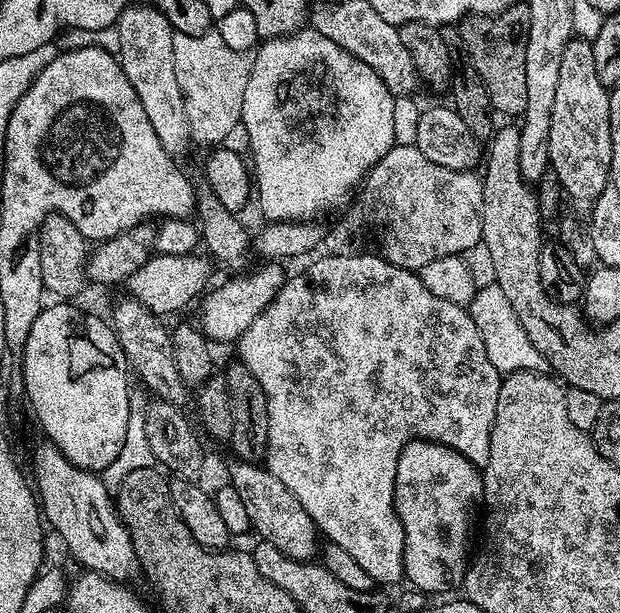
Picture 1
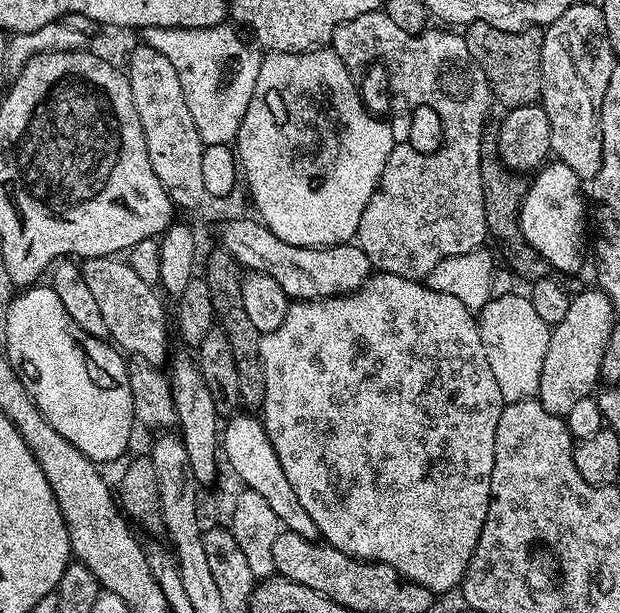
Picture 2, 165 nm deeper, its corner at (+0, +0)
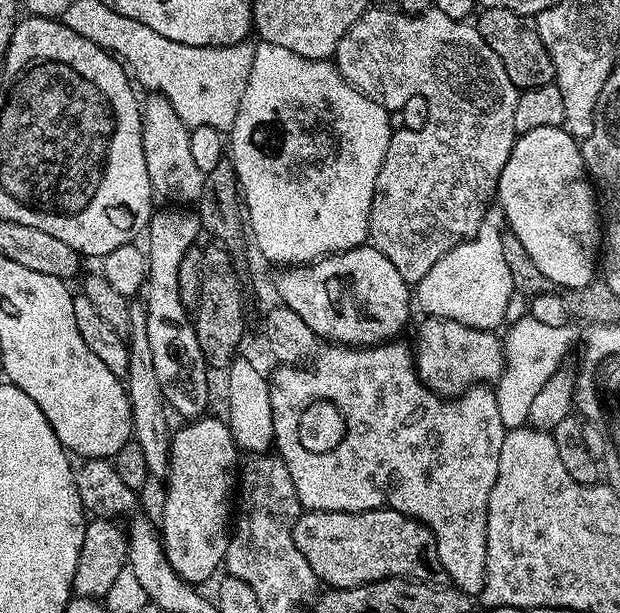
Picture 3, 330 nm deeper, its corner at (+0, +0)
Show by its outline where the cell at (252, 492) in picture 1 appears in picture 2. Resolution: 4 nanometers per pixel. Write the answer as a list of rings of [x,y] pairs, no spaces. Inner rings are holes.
[[[99,256],[83,261],[80,264],[80,276],[86,278],[86,286],[98,302],[98,311],[106,321],[106,330],[111,343],[129,357],[145,360],[157,366],[163,365],[170,356],[170,353],[168,354],[170,316],[169,313],[168,316],[164,313],[164,304],[156,293],[157,289],[142,282],[142,278],[138,278],[138,274],[134,274],[129,265],[116,256]]]

